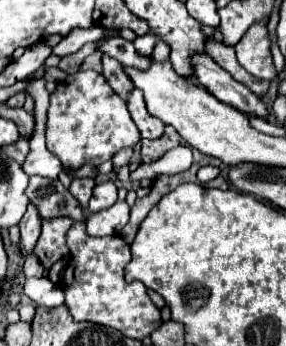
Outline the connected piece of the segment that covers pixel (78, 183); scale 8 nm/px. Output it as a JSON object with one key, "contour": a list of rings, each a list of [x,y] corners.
{"contour":[[[74,179],[70,185],[70,193],[78,199],[78,203],[82,205],[82,209],[88,209],[88,201],[92,197],[92,189],[94,189],[94,179]]]}

